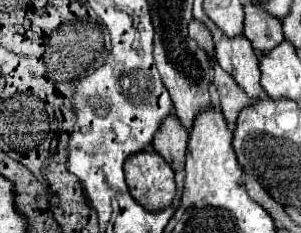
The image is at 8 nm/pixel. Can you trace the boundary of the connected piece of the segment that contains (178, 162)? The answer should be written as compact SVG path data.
M171 113L169 117L165 117L165 121L161 121L151 143L153 149L177 171L185 161L187 139L189 131L185 131L185 127L177 121L177 115Z

